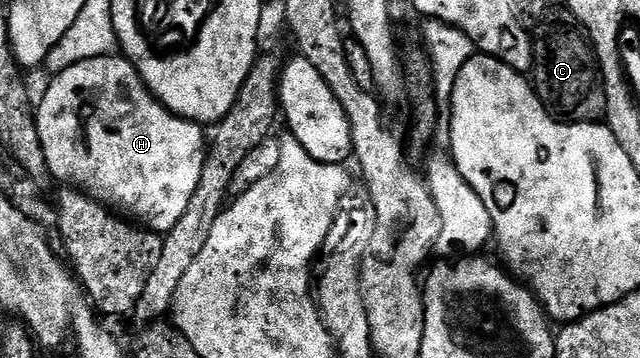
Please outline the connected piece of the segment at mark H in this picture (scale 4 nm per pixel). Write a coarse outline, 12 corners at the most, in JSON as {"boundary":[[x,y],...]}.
{"boundary":[[119,54],[34,113],[52,177],[166,234],[204,129]]}

